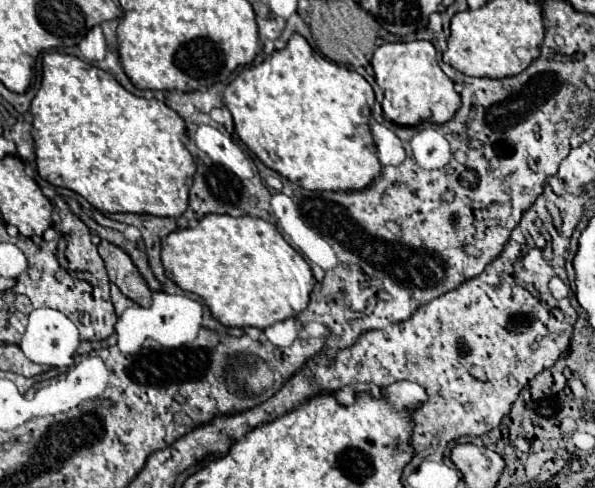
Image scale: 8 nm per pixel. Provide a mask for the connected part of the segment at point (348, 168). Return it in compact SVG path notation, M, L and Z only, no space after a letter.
M293 34L287 42L287 48L283 50L277 50L273 52L269 58L265 58L259 66L251 66L251 68L245 68L227 88L225 88L225 106L229 108L233 120L235 120L235 132L237 136L243 140L243 144L271 170L279 172L281 176L285 176L287 180L291 182L299 182L303 188L307 190L361 190L361 188L367 188L381 172L381 162L375 154L375 144L373 144L373 138L371 138L371 130L369 130L369 118L371 118L371 106L375 103L375 94L371 84L361 76L357 74L355 70L347 68L347 66L341 66L341 64L335 64L331 60L327 60L325 56L321 56L319 52L315 52L309 42L301 36L301 34Z

